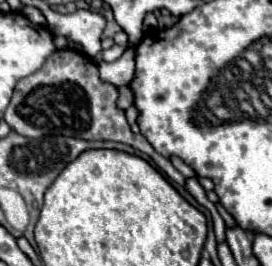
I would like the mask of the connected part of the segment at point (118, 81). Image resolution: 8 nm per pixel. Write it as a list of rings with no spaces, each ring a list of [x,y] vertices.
[[[123,53],[123,57],[113,63],[97,61],[97,67],[99,67],[99,73],[103,75],[103,79],[107,79],[109,83],[115,83],[117,87],[123,87],[123,85],[129,85],[135,75],[135,55]]]

